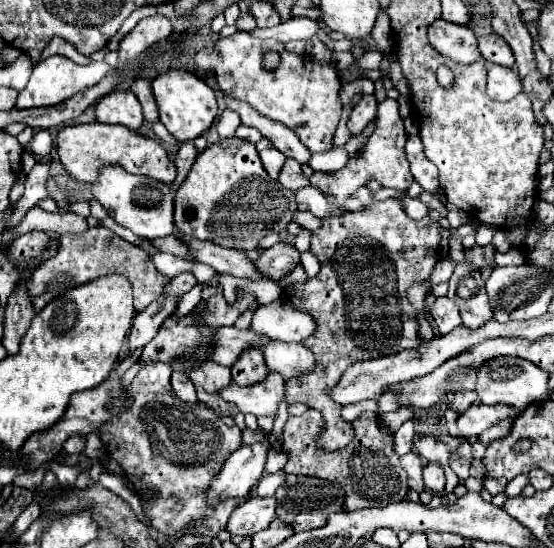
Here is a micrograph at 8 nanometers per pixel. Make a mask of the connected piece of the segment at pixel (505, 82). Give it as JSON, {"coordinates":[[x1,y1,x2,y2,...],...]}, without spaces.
{"coordinates":[[490,65,486,95,494,101,508,101,514,99,518,93,522,93,522,83,518,73,502,65]]}

